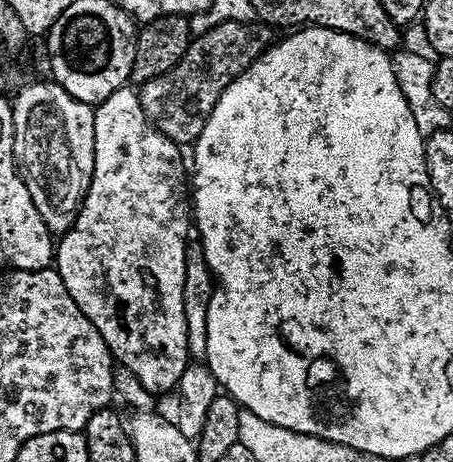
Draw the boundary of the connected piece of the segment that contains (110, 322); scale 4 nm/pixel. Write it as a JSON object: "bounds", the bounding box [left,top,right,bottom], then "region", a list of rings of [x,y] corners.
{"bounds":[55,86,191,393],"region":[[[123,86],[107,96],[101,103],[96,104],[93,116],[95,117],[95,169],[91,177],[91,185],[87,189],[84,201],[81,202],[76,221],[56,240],[55,270],[59,273],[63,285],[67,285],[67,293],[71,293],[75,305],[79,305],[79,309],[89,318],[91,325],[95,325],[95,329],[99,329],[99,337],[103,337],[114,360],[131,373],[135,373],[135,377],[139,377],[141,384],[151,393],[172,392],[191,362],[189,330],[183,309],[185,249],[187,240],[190,238],[190,236],[188,237],[189,231],[191,235],[191,207],[187,202],[187,163],[186,160],[185,163],[181,160],[182,148],[153,128],[153,124],[143,113],[141,96],[132,86]]]}

